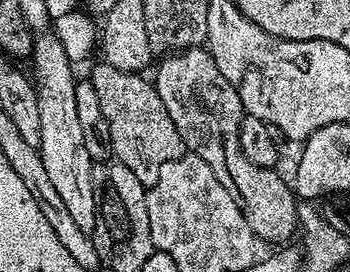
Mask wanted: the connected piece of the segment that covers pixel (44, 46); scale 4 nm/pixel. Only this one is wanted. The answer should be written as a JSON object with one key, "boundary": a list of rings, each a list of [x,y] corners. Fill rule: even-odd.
{"boundary":[[[44,32],[35,37],[32,45],[30,57],[34,74],[34,84],[36,86],[39,121],[41,122],[41,142],[39,145],[42,166],[46,166],[46,175],[50,177],[50,183],[54,185],[54,190],[58,190],[58,195],[62,198],[62,203],[66,205],[66,210],[71,214],[74,223],[87,233],[92,233],[96,225],[96,202],[98,197],[94,194],[94,182],[92,181],[92,165],[89,152],[86,150],[86,141],[82,139],[82,126],[78,126],[78,109],[74,103],[74,86],[78,79],[74,74],[74,65],[70,58],[66,58],[66,50],[62,50],[62,42],[51,32]]]}

